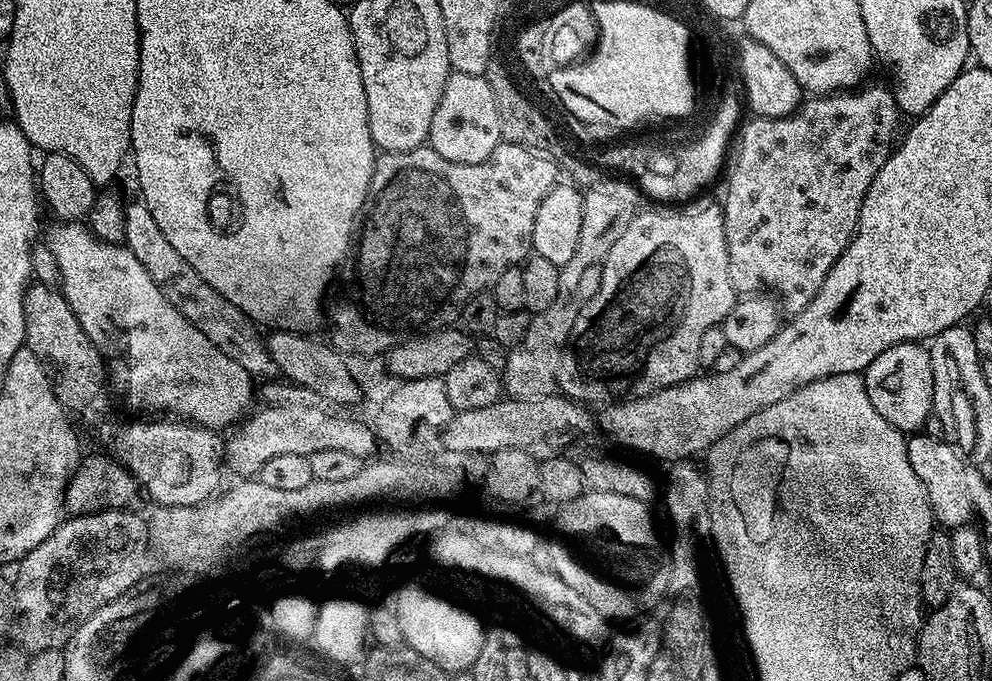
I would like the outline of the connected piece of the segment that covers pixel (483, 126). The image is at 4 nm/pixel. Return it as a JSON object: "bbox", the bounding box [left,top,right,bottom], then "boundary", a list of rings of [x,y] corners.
{"bbox":[427,71,502,161],"boundary":[[[457,71],[449,75],[438,110],[434,110],[434,122],[430,122],[427,143],[438,154],[454,161],[485,160],[502,143],[498,102],[487,75]]]}

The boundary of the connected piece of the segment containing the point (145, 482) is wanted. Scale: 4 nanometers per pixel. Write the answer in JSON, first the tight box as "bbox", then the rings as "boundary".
{"bbox":[103,418,226,510],"boundary":[[[152,418],[149,424],[112,424],[108,429],[105,430],[104,436],[104,448],[103,451],[107,453],[112,460],[114,460],[117,464],[122,465],[126,471],[130,472],[136,483],[140,485],[143,495],[145,497],[148,496],[153,500],[156,504],[161,504],[164,508],[172,508],[168,510],[196,510],[201,506],[207,505],[204,504],[208,499],[212,496],[212,491],[215,490],[216,487],[220,484],[220,468],[222,472],[222,465],[224,464],[224,449],[226,447],[225,441],[223,439],[219,440],[217,433],[212,431],[209,428],[201,428],[197,424],[193,424],[191,422],[181,422],[176,418]]]}

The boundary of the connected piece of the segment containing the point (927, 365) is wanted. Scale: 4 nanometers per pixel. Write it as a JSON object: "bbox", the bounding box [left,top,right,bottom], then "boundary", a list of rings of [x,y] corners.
{"bbox":[863,340,934,434],"boundary":[[[904,340],[890,346],[870,362],[863,373],[864,385],[870,400],[880,414],[905,434],[916,434],[933,415],[934,374],[931,372],[931,354],[923,343]]]}

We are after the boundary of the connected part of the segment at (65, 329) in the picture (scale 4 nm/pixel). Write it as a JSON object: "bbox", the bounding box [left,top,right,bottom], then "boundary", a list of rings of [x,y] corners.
{"bbox":[21,283,106,424],"boundary":[[[29,283],[24,290],[21,312],[24,315],[24,344],[39,360],[44,361],[50,373],[52,386],[56,390],[56,397],[73,417],[81,416],[88,424],[98,423],[100,415],[104,412],[104,388],[106,392],[104,361],[100,359],[100,352],[97,351],[94,342],[90,342],[90,338],[82,330],[74,310],[70,310],[64,293],[51,284]]]}

